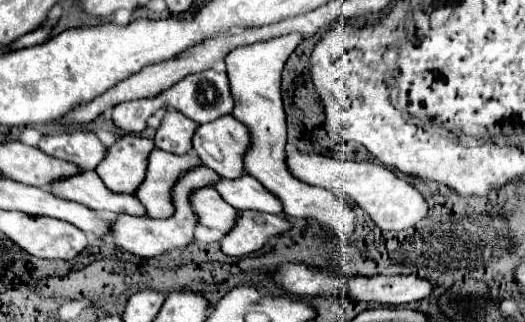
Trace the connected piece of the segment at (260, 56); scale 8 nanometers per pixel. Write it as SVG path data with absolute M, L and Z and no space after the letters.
M297 32L287 36L277 36L243 48L233 48L225 60L229 82L231 82L231 94L235 98L233 116L239 122L243 122L251 132L251 148L245 156L245 170L283 202L287 216L311 220L323 232L339 238L341 242L347 242L353 236L355 222L357 222L357 214L353 206L345 198L335 196L333 192L307 186L301 180L295 180L295 176L287 172L287 164L285 164L287 132L285 132L285 112L281 102L281 70L287 58L291 56L291 52L301 44L301 40L303 36L299 36Z

